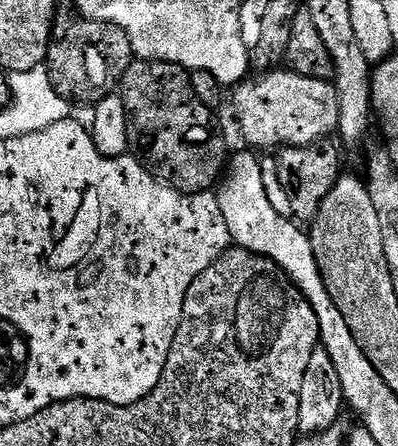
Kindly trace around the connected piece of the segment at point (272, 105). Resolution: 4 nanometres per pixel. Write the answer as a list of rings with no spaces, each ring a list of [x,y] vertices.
[[[273,68],[259,74],[259,77],[248,77],[235,89],[233,104],[241,126],[244,138],[250,147],[259,148],[284,148],[299,147],[301,145],[316,144],[322,139],[336,133],[340,124],[340,96],[334,81],[330,79],[317,79],[312,76],[302,75],[290,68]]]

